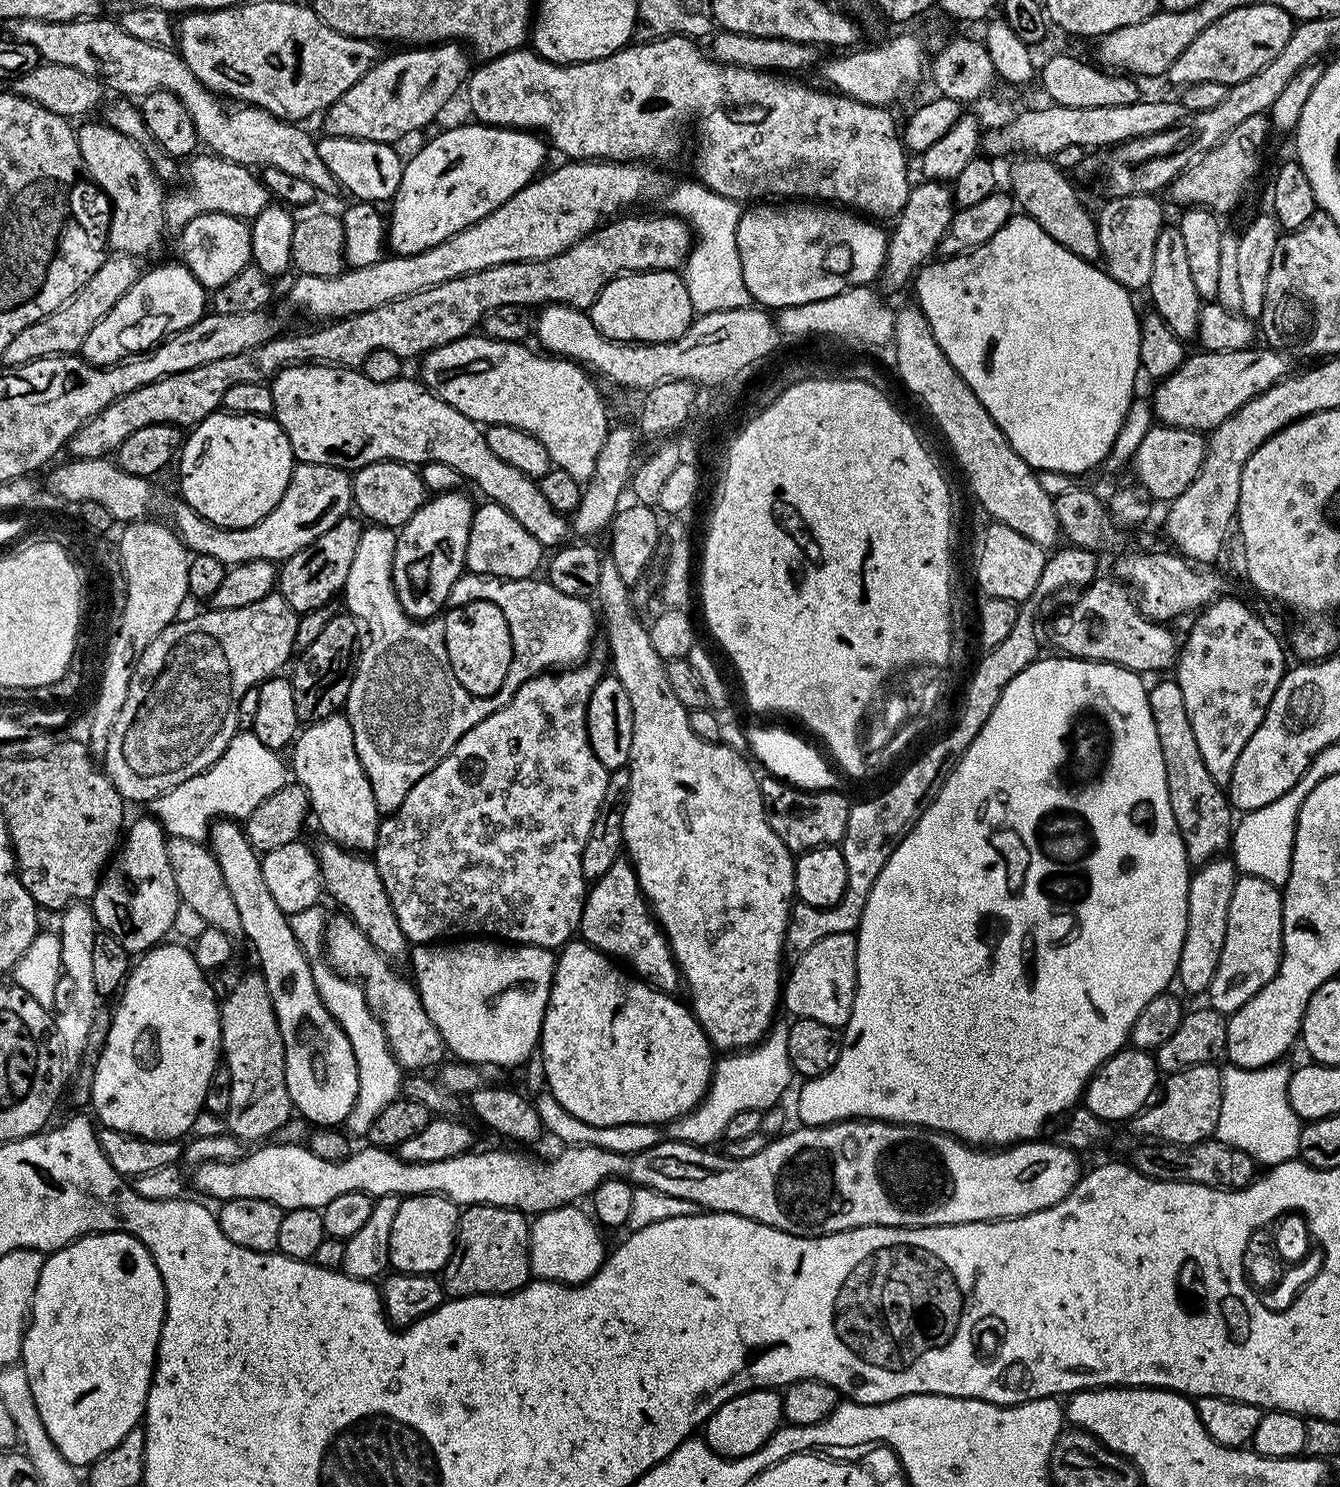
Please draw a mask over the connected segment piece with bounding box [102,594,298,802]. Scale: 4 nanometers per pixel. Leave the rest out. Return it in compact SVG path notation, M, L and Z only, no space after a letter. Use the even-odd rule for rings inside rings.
M279 594L265 596L247 608L218 608L200 612L189 620L183 618L168 624L138 658L132 670L126 702L118 710L118 722L110 730L102 757L104 773L126 802L145 800L151 802L161 792L206 771L227 748L237 734L236 719L242 694L248 688L260 685L269 676L277 675L280 668L293 655L296 646L296 621L298 614ZM204 644L212 653L204 660Z

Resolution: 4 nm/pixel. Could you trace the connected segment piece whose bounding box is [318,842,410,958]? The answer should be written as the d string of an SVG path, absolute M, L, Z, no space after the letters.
M324 842L321 843L321 848L318 848L318 855L320 857L320 873L324 876L324 886L327 892L327 895L332 895L334 899L337 900L338 903L341 904L343 911L352 919L358 927L362 930L362 934L366 934L366 938L370 938L370 942L375 946L375 948L380 951L383 956L389 958L397 958L396 956L400 956L409 951L410 948L410 941L404 937L402 934L402 926L398 926L398 918L394 914L394 906L390 902L390 894L386 894L386 886L382 886L382 878L378 874L378 870L376 869L376 862L375 859L369 858L367 855L364 854L357 854L355 852L349 852L348 849L340 847L339 844L333 844L331 842Z

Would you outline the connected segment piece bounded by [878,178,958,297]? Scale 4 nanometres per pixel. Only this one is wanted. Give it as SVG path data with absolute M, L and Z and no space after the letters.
M927 178L921 181L921 184L913 183L909 187L906 206L902 206L893 223L896 225L887 233L884 265L878 277L879 291L885 297L902 291L907 284L909 287L916 273L937 255L936 247L943 242L944 235L952 224L952 215L957 215L958 212L952 199L952 189L947 183Z

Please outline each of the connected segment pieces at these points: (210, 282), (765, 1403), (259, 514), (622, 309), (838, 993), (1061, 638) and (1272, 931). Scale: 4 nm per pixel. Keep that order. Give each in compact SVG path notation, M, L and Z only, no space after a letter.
M217 212L198 214L198 218L190 218L190 222L186 222L186 226L178 233L178 240L180 240L179 259L206 290L226 286L226 282L230 282L230 278L234 278L234 274L245 268L252 258L251 227L230 214Z
M753 1388L730 1398L702 1426L702 1439L719 1456L735 1458L759 1452L781 1427L784 1411L780 1401L781 1393L771 1388Z
M217 410L187 433L178 453L180 464L180 497L197 514L223 528L249 528L258 523L282 498L292 477L294 457L290 438L272 416L235 416Z
M629 272L616 276L598 294L590 315L606 338L634 344L677 340L692 325L694 309L683 275L676 272Z
M853 933L826 934L822 942L814 942L810 950L795 957L796 965L790 968L782 984L782 1004L793 1012L793 1017L814 1022L826 1022L826 1026L843 1029L854 1010L856 979L858 978L858 954Z
M1096 578L1083 589L1080 597L1072 604L1069 612L1064 612L1052 624L1052 640L1061 648L1065 657L1073 660L1090 660L1098 664L1117 664L1131 672L1164 672L1173 667L1178 659L1178 636L1171 632L1167 623L1152 620L1140 611L1140 605L1133 593L1115 578Z
M1237 875L1234 894L1230 897L1230 912L1226 914L1226 942L1206 993L1207 1003L1215 1012L1238 1011L1279 968L1283 934L1281 895L1281 889L1266 882L1266 878Z

